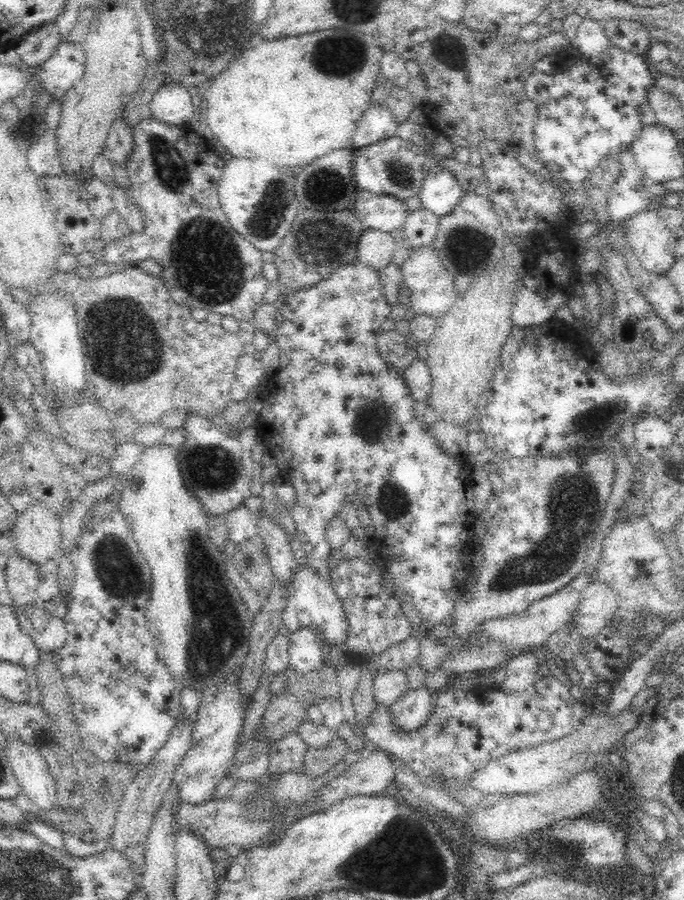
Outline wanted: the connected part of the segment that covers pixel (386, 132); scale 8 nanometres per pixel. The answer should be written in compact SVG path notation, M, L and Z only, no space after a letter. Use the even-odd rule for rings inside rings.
M380 101L372 102L369 109L362 115L354 133L354 146L364 148L396 135L399 124L392 111Z

